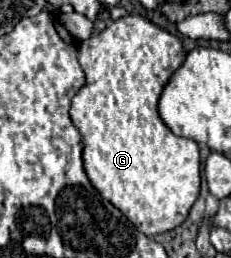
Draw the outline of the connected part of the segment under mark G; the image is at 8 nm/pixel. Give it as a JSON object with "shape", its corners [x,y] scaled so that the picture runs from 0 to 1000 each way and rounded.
{"shape":[[[541,62],[437,132],[403,132],[342,171],[342,248],[377,295],[377,326],[325,364],[307,395],[307,465],[359,519],[359,636],[394,713],[420,744],[515,806],[567,868],[628,915],[732,899],[801,860],[835,783],[861,760],[870,612],[844,543],[758,527],[697,465],[680,403],[697,357],[758,271],[784,264],[801,202],[784,155],[610,62]]]}

